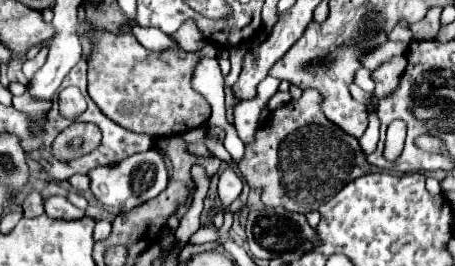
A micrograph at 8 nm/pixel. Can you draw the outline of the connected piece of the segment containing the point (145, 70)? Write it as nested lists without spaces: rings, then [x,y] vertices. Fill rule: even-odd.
[[[89,28],[85,30],[85,38],[93,46],[87,58],[87,92],[99,110],[115,124],[153,138],[167,138],[185,134],[187,130],[199,128],[209,120],[211,106],[191,88],[189,78],[193,64],[203,57],[217,56],[213,44],[207,43],[197,52],[185,52],[179,48],[151,52],[143,48],[133,34],[113,34]]]

